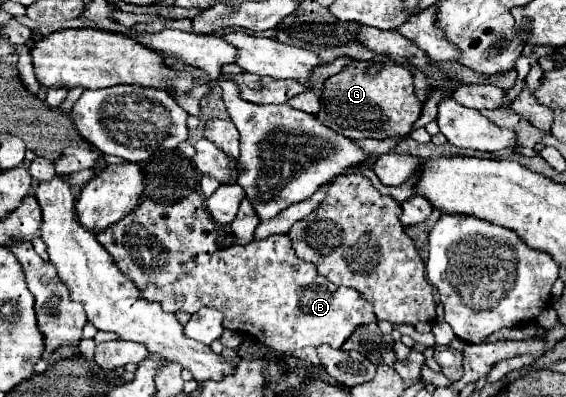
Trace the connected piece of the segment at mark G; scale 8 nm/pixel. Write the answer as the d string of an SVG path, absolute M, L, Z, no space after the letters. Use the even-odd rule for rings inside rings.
M376 56L372 60L358 60L324 82L318 120L346 138L382 140L394 134L408 134L420 112L422 102L414 94L412 74L384 56Z

